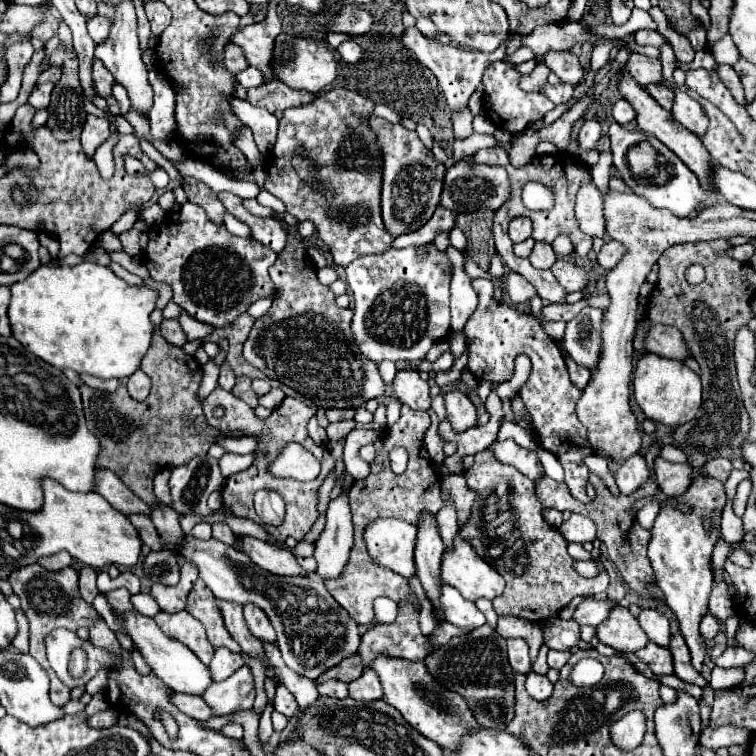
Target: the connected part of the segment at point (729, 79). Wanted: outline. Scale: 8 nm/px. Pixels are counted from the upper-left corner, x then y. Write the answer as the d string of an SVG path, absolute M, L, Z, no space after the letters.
M716 64L716 72L718 72L720 80L730 88L730 92L734 94L734 98L744 104L744 92L742 92L740 78L736 76L736 70L730 64Z

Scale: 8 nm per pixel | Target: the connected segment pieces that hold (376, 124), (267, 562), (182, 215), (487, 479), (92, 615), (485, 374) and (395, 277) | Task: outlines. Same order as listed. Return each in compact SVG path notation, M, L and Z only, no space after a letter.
M368 116L366 124L376 134L378 152L382 158L382 220L392 236L408 234L418 230L432 218L436 206L440 204L440 192L444 184L446 166L440 164L434 154L424 146L414 130L406 130L400 124L390 124L380 116Z
M238 536L240 550L250 556L254 564L258 564L262 570L278 574L278 576L300 576L306 574L298 564L296 558L288 550L274 548L268 542L256 540L252 536Z
M186 202L178 212L168 212L160 224L148 230L148 234L150 242L146 246L144 264L150 276L170 284L174 290L174 302L200 322L212 324L216 328L228 326L236 316L246 312L252 302L268 294L274 296L276 292L268 274L268 268L276 262L276 252L256 244L252 238L238 238L230 234L224 224L214 224L206 212L192 202Z
M484 450L484 452L478 452L474 456L474 464L472 464L472 468L466 470L464 478L472 490L480 492L480 500L476 500L476 504L472 506L472 520L462 528L462 536L472 544L476 554L480 554L506 580L504 594L492 600L496 614L512 614L512 616L526 618L530 622L542 622L550 614L562 610L574 596L584 596L584 594L592 594L592 592L606 592L608 576L606 576L602 562L596 560L596 564L598 564L596 578L584 578L574 570L574 566L572 566L574 560L570 558L570 554L566 550L568 542L564 540L564 536L556 528L552 528L542 518L542 512L540 512L542 506L538 504L538 500L534 496L534 484L524 474L516 472L516 468L512 468L512 466L500 464L492 456L492 452Z
M30 564L20 570L14 570L12 576L8 578L8 582L12 584L14 594L20 596L22 610L30 622L30 654L50 676L50 700L52 700L52 704L62 706L70 700L70 688L64 686L52 672L52 668L46 660L46 652L44 652L44 638L54 628L68 628L68 630L76 632L80 626L90 626L92 622L96 622L98 612L80 598L78 572L74 568L64 568L64 570L52 572L52 570L42 568L40 564Z
M478 278L478 280L472 280L472 286L480 302L474 314L464 324L466 346L468 346L468 370L478 380L504 382L504 380L510 380L512 376L514 358L518 354L530 356L532 372L530 372L528 382L520 388L518 394L534 420L540 446L552 452L562 464L566 472L564 482L568 484L572 496L582 504L590 504L590 498L586 496L586 490L584 490L588 484L588 468L584 466L582 458L592 454L592 448L586 438L586 428L576 416L576 402L580 400L580 390L570 382L566 362L560 356L556 342L540 328L538 320L532 314L520 312L508 306L506 302L496 300L492 280Z
M430 244L430 256L420 262L416 260L416 248L404 248L396 250L390 248L388 252L380 256L364 256L360 260L354 260L346 268L346 282L353 292L354 320L350 324L354 344L358 346L360 354L368 358L374 364L380 364L384 360L392 362L416 362L424 360L430 346L450 332L450 294L448 284L450 276L444 274L444 268L450 266L450 260L444 252L438 252L434 244Z

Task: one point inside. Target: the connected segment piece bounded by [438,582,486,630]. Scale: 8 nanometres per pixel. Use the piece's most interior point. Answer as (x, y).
(454, 608)

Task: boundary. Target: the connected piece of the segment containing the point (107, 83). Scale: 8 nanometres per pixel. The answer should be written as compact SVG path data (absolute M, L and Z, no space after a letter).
M102 60L92 62L92 80L94 80L94 90L98 96L102 96L102 98L112 96L114 80L112 80L112 74L104 68Z

